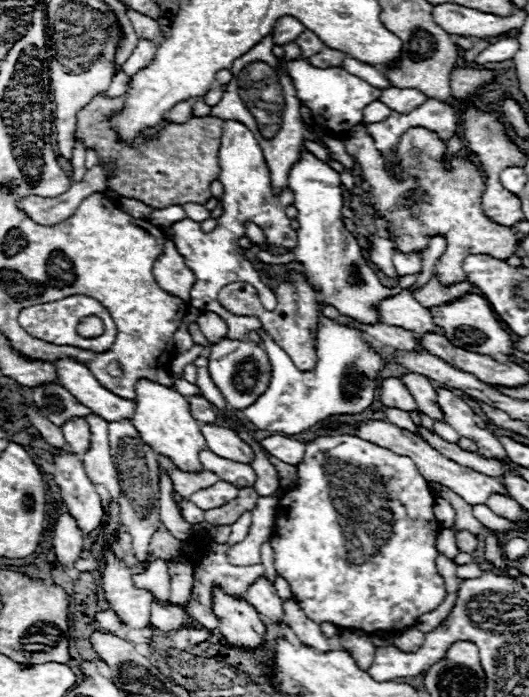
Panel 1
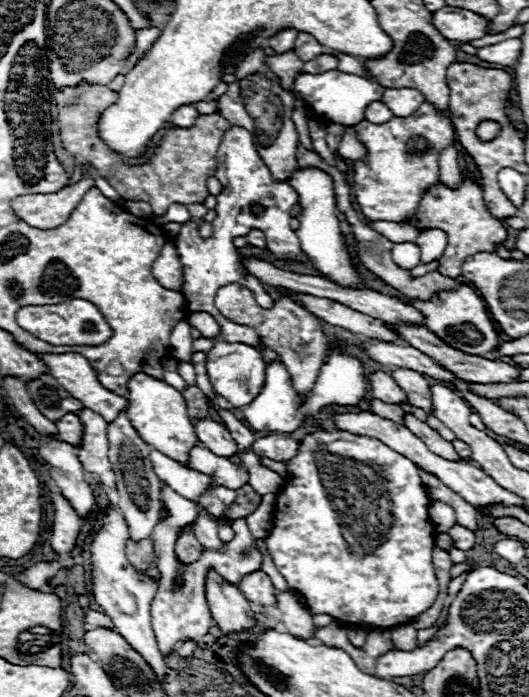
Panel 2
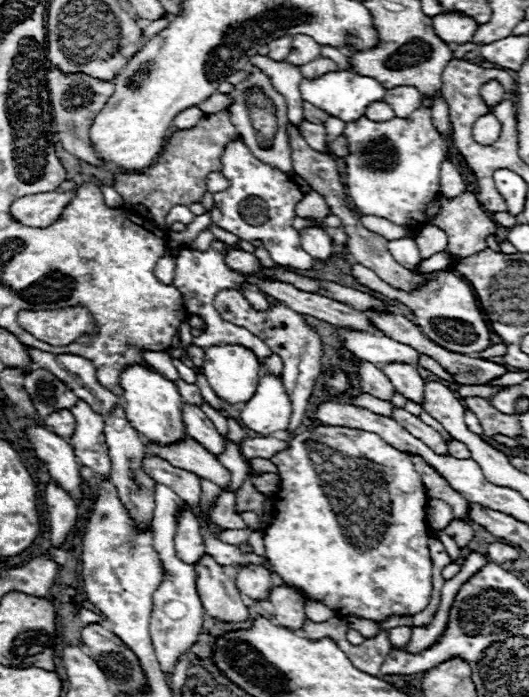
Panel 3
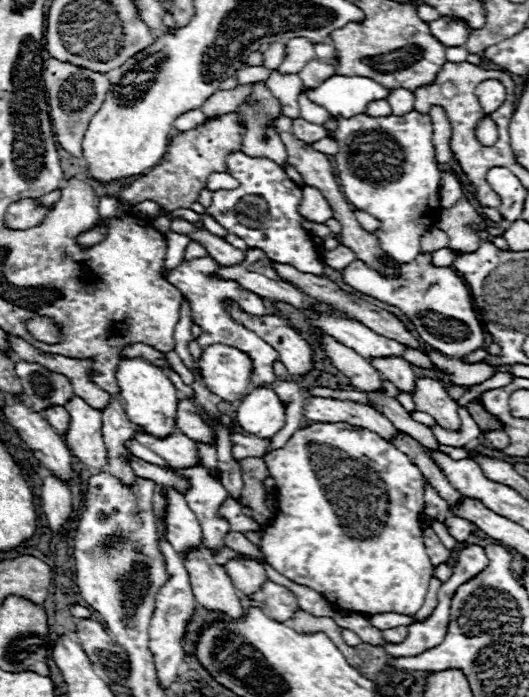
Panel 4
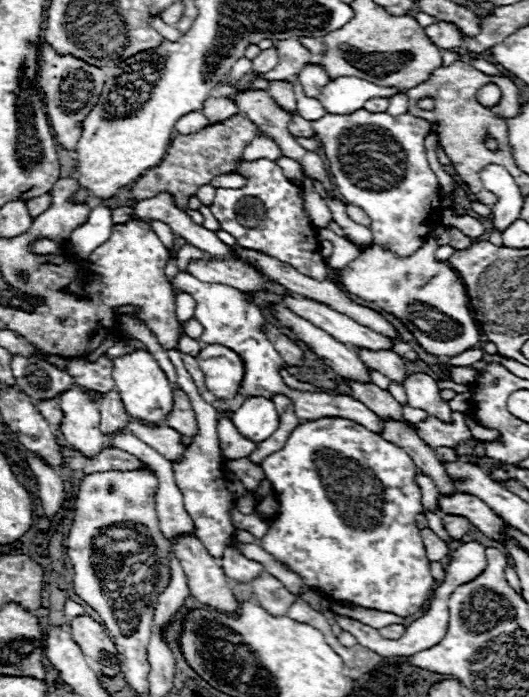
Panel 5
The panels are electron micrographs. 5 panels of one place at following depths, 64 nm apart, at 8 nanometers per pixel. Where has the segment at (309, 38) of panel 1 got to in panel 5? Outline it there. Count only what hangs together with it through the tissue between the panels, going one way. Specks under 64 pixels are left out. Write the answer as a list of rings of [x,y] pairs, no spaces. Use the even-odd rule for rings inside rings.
[[[288,38],[288,40],[278,40],[274,42],[274,46],[278,48],[278,56],[280,62],[274,70],[270,70],[265,74],[257,76],[256,73],[250,72],[243,76],[242,81],[252,82],[255,79],[263,78],[266,80],[290,80],[292,76],[296,76],[312,58],[310,50],[304,48],[298,40]]]

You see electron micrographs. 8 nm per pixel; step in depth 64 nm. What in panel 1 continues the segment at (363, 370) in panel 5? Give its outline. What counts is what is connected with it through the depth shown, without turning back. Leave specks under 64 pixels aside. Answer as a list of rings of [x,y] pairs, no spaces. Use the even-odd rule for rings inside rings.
[[[386,378],[380,386],[380,400],[388,408],[400,408],[404,412],[420,412],[414,396],[410,396],[408,388],[400,378]]]

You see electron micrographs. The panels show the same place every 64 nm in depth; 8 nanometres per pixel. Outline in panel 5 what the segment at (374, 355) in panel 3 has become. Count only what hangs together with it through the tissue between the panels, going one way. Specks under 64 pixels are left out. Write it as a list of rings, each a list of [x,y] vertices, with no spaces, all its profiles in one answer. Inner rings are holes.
[[[284,296],[284,302],[294,314],[302,316],[304,320],[310,320],[314,326],[322,328],[324,332],[330,332],[330,336],[342,340],[342,344],[348,344],[352,348],[392,350],[390,338],[354,322],[350,316],[340,314],[326,304],[320,304],[304,296]]]

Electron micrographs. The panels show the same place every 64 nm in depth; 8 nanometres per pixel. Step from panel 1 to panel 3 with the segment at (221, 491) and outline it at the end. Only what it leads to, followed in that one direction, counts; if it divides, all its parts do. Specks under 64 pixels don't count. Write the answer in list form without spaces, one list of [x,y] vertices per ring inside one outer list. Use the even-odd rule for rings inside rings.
[[[222,490],[218,500],[210,508],[212,522],[222,528],[230,528],[230,530],[248,530],[244,520],[236,518],[234,506],[236,506],[236,494],[230,490]]]

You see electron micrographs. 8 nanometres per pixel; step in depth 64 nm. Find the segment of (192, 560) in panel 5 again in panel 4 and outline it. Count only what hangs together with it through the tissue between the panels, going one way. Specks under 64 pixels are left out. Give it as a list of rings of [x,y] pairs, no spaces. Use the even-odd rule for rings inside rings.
[[[196,548],[184,560],[190,574],[190,584],[196,602],[212,612],[222,612],[230,618],[242,618],[244,608],[236,594],[236,588],[226,574],[226,568],[216,564],[208,548]]]

